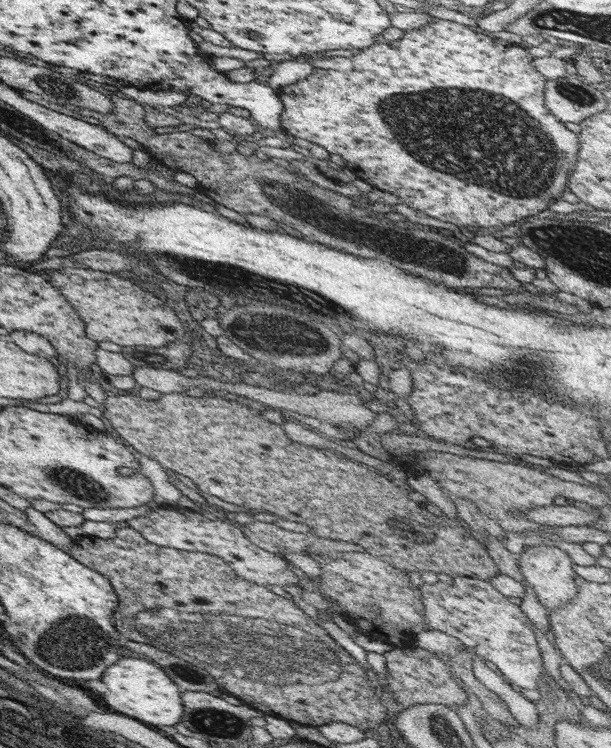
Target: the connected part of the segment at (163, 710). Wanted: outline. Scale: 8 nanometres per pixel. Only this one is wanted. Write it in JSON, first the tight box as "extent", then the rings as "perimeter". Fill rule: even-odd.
{"extent":[102,658,184,726],"perimeter":[[[122,658],[118,660],[118,664],[112,664],[104,672],[102,682],[108,686],[108,706],[112,706],[120,714],[154,726],[174,726],[182,720],[184,706],[178,686],[152,662],[138,658]]]}

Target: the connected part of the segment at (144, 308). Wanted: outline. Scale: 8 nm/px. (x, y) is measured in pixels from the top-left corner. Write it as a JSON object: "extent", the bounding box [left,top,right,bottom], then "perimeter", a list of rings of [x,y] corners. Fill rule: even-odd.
{"extent":[48,266,184,347],"perimeter":[[[70,266],[51,270],[48,281],[70,301],[85,323],[85,334],[96,343],[114,342],[121,347],[164,347],[184,336],[184,328],[174,312],[156,296],[132,281],[108,272]]]}

